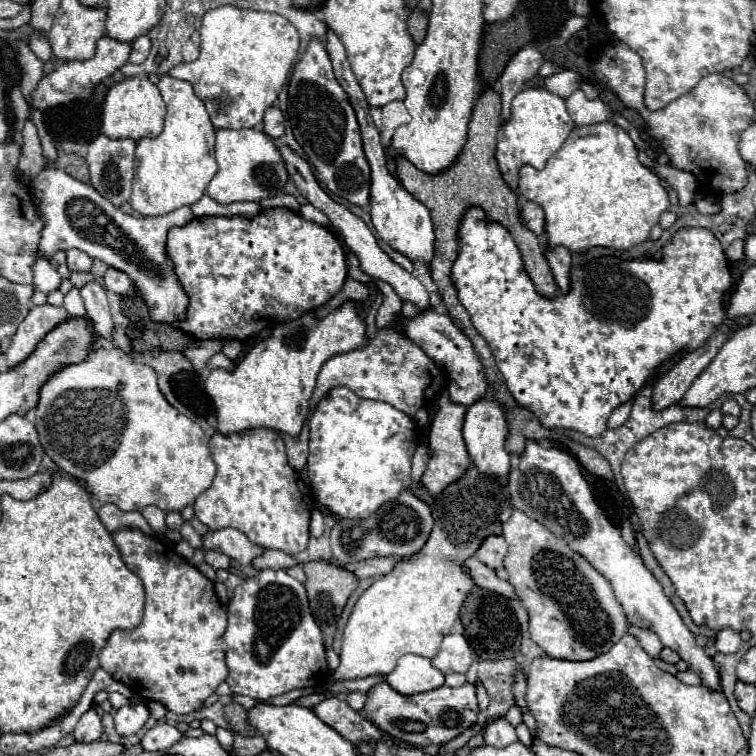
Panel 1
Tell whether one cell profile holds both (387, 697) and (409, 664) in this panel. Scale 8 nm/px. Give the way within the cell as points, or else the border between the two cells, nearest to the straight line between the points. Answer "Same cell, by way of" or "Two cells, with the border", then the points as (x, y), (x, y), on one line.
Two cells, with the border (384, 681), (393, 690), (402, 695), (420, 694), (421, 692), (435, 690), (435, 688), (440, 688), (444, 685)

